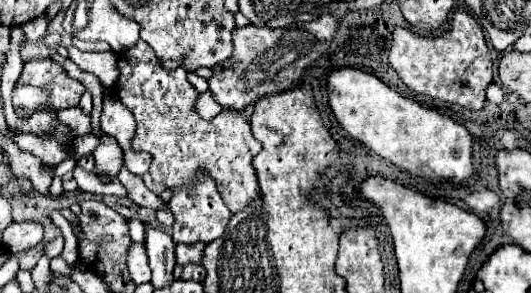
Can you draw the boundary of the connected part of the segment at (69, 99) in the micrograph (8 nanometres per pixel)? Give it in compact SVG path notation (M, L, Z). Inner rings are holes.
M50 58L32 60L24 64L24 72L18 84L34 84L52 92L52 104L56 110L64 110L70 106L78 106L80 96L84 92L84 84L80 80L70 78L62 66Z

